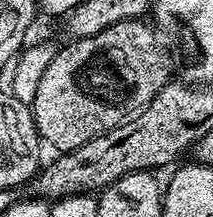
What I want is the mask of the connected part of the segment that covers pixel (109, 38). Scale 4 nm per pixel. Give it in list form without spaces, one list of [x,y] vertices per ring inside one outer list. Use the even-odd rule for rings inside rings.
[[[144,19],[124,20],[118,24],[109,25],[108,28],[105,28],[99,34],[95,34],[94,36],[83,36],[70,39],[68,41],[70,44],[67,45],[66,48],[58,47],[56,51],[54,51],[51,62],[47,66],[47,70],[43,70],[43,74],[39,78],[39,90],[35,90],[35,98],[31,105],[34,124],[37,127],[38,134],[48,147],[50,144],[51,147],[57,148],[56,151],[58,153],[73,152],[79,146],[91,142],[91,138],[103,136],[106,132],[110,132],[111,129],[117,128],[119,125],[125,123],[126,120],[136,116],[145,105],[151,102],[151,98],[155,98],[155,94],[159,94],[159,90],[163,90],[165,84],[170,83],[171,76],[169,76],[169,60],[165,57],[164,50],[157,45],[158,33],[154,31],[148,23],[146,23],[147,25],[145,25],[145,23],[146,21]]]

